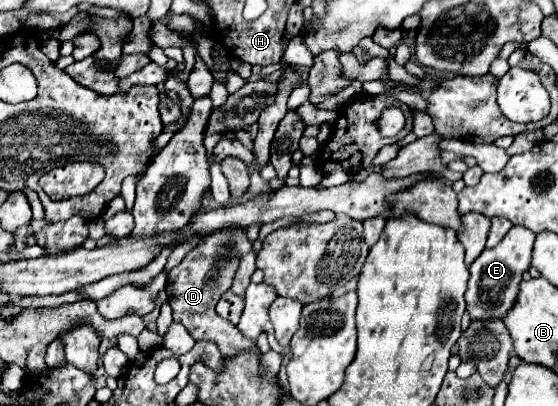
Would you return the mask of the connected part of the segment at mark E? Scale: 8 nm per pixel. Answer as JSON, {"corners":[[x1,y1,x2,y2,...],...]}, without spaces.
{"corners":[[512,227,506,237,492,249,484,249,480,257,470,265,470,281,466,289,466,311,472,321,492,321,504,319,508,311,514,307,520,281,524,271,530,269,532,245,536,235,526,227]]}

